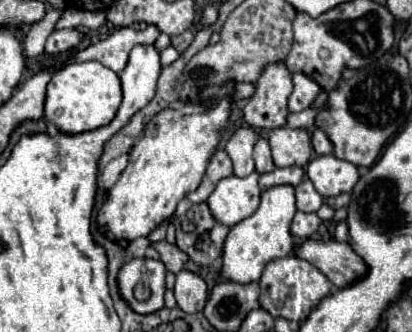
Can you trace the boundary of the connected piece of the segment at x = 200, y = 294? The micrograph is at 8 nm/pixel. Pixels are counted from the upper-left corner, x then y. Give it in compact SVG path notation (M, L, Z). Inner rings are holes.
M180 271L176 275L174 295L176 295L178 307L184 313L198 313L204 309L204 303L208 299L208 289L200 275L192 271Z

